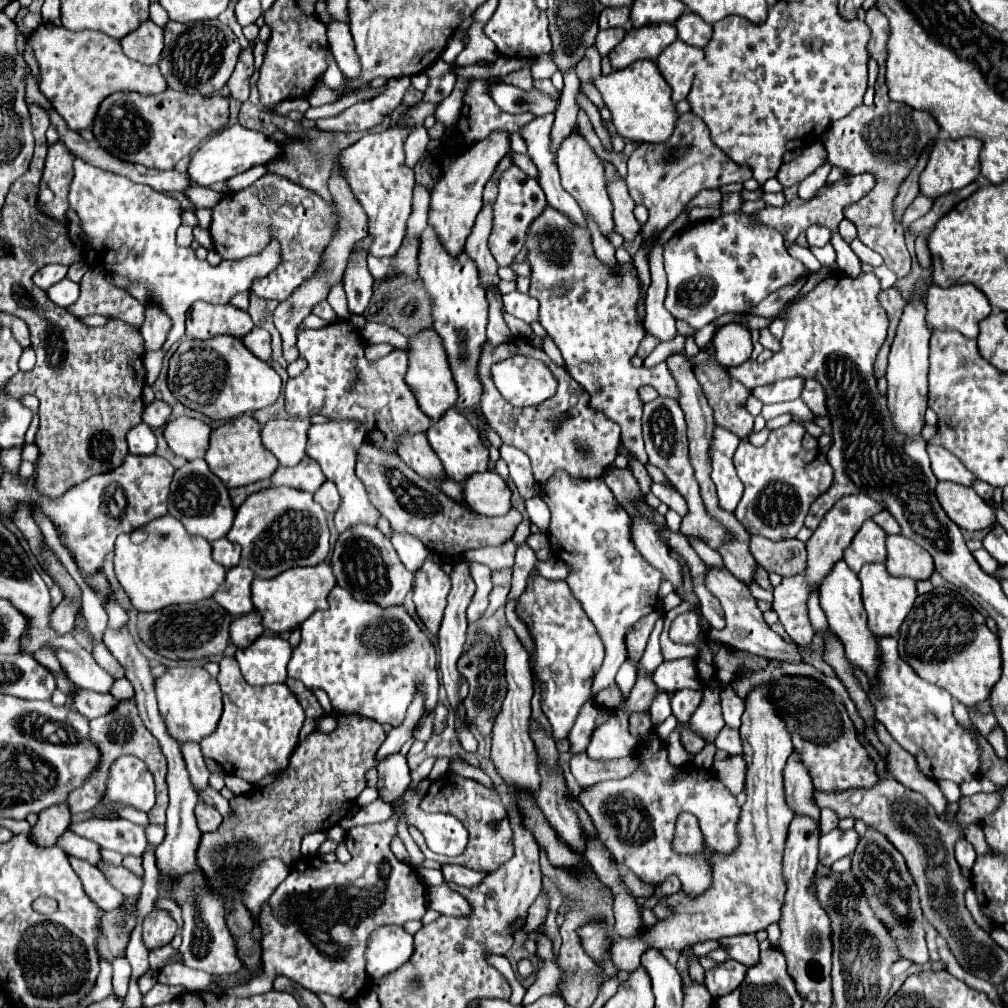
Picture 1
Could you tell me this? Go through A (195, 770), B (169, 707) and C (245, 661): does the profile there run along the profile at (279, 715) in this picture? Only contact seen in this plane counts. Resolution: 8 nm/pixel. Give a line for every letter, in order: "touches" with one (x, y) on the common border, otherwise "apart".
A: touches (200, 750)
B: touches (222, 710)
C: touches (249, 683)

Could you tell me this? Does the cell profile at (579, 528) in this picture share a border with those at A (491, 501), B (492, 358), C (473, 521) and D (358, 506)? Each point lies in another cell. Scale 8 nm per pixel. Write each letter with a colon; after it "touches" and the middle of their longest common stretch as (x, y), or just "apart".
A: apart
B: touches (571, 477)
C: apart
D: apart

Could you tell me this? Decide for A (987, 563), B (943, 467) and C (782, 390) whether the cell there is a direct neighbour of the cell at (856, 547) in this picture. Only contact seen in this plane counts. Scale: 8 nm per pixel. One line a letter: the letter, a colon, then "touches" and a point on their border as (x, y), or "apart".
A: apart
B: apart
C: apart

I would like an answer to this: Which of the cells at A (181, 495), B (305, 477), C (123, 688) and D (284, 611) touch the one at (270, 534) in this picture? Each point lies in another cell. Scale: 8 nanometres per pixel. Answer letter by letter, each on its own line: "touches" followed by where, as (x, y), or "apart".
A: touches (231, 523)
B: touches (292, 487)
C: apart
D: touches (287, 570)

